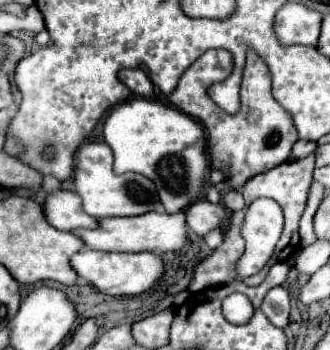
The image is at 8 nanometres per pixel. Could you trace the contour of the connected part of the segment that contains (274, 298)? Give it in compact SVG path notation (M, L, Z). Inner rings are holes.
M284 285L280 287L274 287L266 293L264 301L262 301L262 307L264 315L280 329L284 329L288 325L288 315L290 315L290 297L288 297L288 291Z

